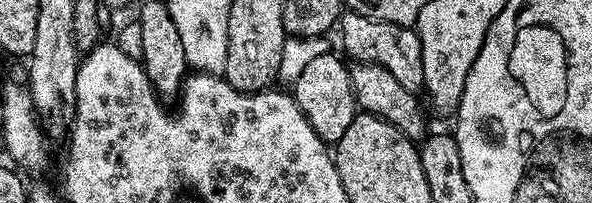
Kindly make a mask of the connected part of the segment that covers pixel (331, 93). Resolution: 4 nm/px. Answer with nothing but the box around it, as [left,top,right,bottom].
[292,55,359,145]

